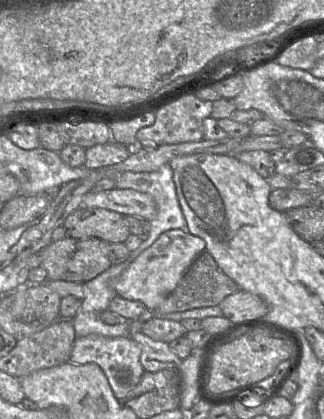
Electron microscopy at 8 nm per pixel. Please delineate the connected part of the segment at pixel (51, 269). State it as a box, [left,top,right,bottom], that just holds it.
[41,236,110,283]

